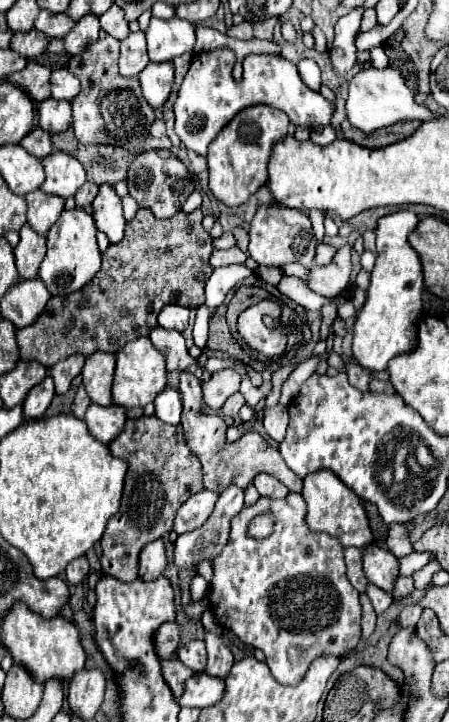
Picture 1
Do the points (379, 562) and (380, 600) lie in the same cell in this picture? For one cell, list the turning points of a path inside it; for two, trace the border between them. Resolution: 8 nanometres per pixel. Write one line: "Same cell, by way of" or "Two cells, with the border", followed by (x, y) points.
Two cells, with the border (367, 582), (372, 583), (372, 585), (379, 587), (380, 589), (382, 589), (382, 591), (385, 591), (387, 594), (390, 594), (392, 596)

